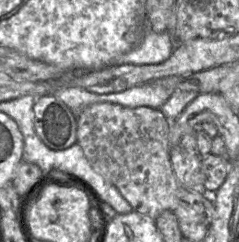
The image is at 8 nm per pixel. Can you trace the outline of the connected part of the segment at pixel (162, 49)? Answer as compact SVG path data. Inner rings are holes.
M149 30L143 41L133 50L116 58L112 65L152 65L166 61L173 52L173 39L165 31L155 33Z

